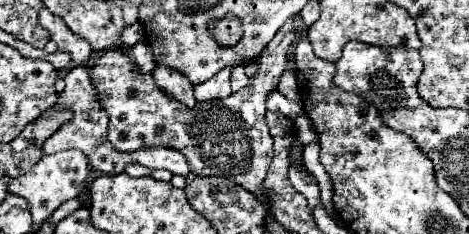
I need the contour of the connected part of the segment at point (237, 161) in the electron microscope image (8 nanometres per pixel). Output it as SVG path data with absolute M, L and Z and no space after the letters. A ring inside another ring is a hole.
M296 16L292 20L286 20L286 24L266 46L258 60L260 70L246 88L230 94L226 100L196 102L194 108L184 106L182 102L160 90L154 76L142 74L138 64L122 50L104 50L88 70L90 80L94 82L94 88L98 92L98 102L110 120L110 144L118 152L134 152L152 146L174 148L186 156L188 166L194 174L218 178L224 176L232 182L238 182L242 188L256 192L262 202L266 202L266 194L262 194L262 178L266 178L266 170L274 158L274 148L264 120L264 102L268 92L278 86L284 72L288 48L296 38L294 20Z

